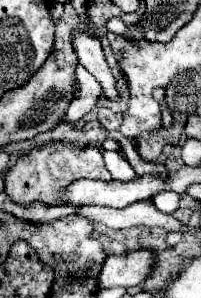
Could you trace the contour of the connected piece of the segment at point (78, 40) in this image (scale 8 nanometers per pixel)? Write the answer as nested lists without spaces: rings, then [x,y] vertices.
[[[74,31],[72,35],[74,49],[78,53],[78,61],[96,77],[96,81],[102,85],[102,93],[110,101],[118,101],[118,89],[116,89],[116,79],[106,63],[106,57],[102,53],[102,45],[98,39],[90,37],[86,31]]]

